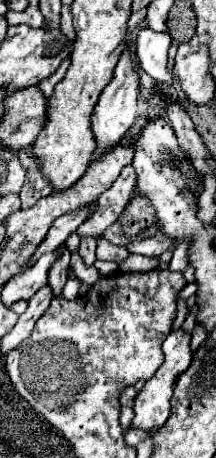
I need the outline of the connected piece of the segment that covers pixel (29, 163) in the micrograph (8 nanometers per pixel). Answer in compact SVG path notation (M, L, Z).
M20 152L20 162L22 166L28 168L28 178L20 190L20 198L22 198L22 208L32 208L42 196L48 196L54 192L54 186L48 184L48 180L44 176L40 176L40 172L36 170L36 162L30 154Z

